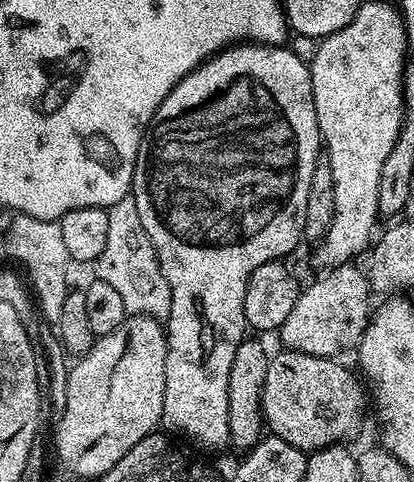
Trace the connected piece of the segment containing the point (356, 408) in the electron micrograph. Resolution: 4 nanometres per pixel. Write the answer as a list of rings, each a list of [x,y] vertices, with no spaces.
[[[281,350],[278,356],[270,355],[267,378],[263,378],[263,394],[261,395],[264,427],[272,435],[283,438],[283,442],[291,442],[291,446],[295,446],[306,454],[328,448],[330,444],[349,442],[345,440],[351,439],[361,428],[361,419],[365,416],[365,404],[367,408],[367,392],[355,372],[353,377],[351,369],[337,363],[341,362],[327,356],[312,356],[288,350]]]

